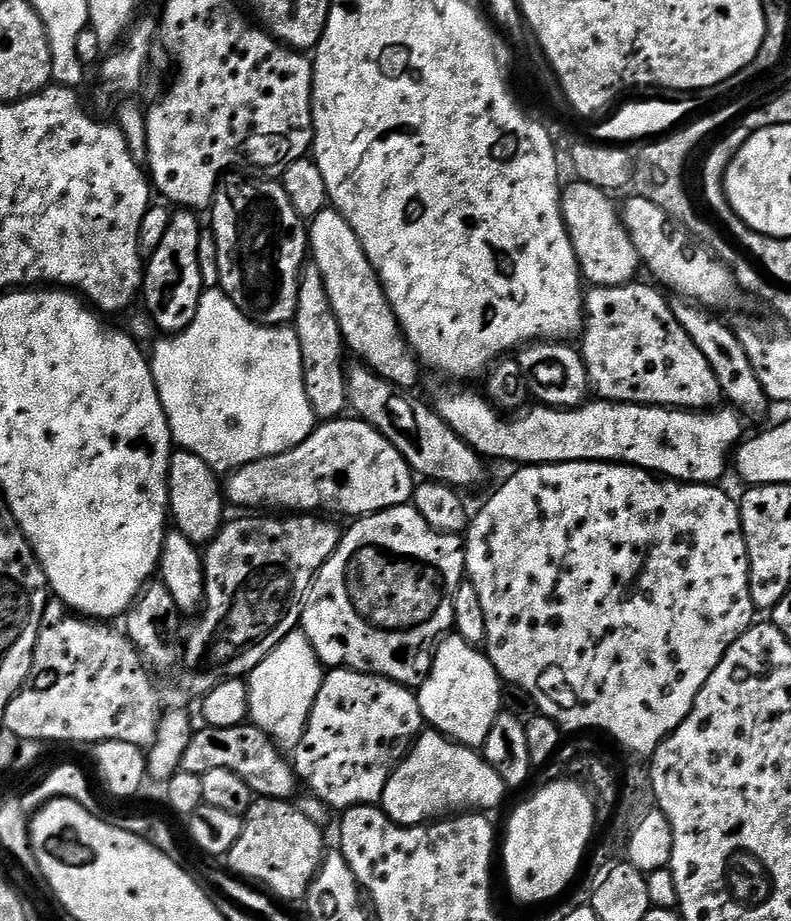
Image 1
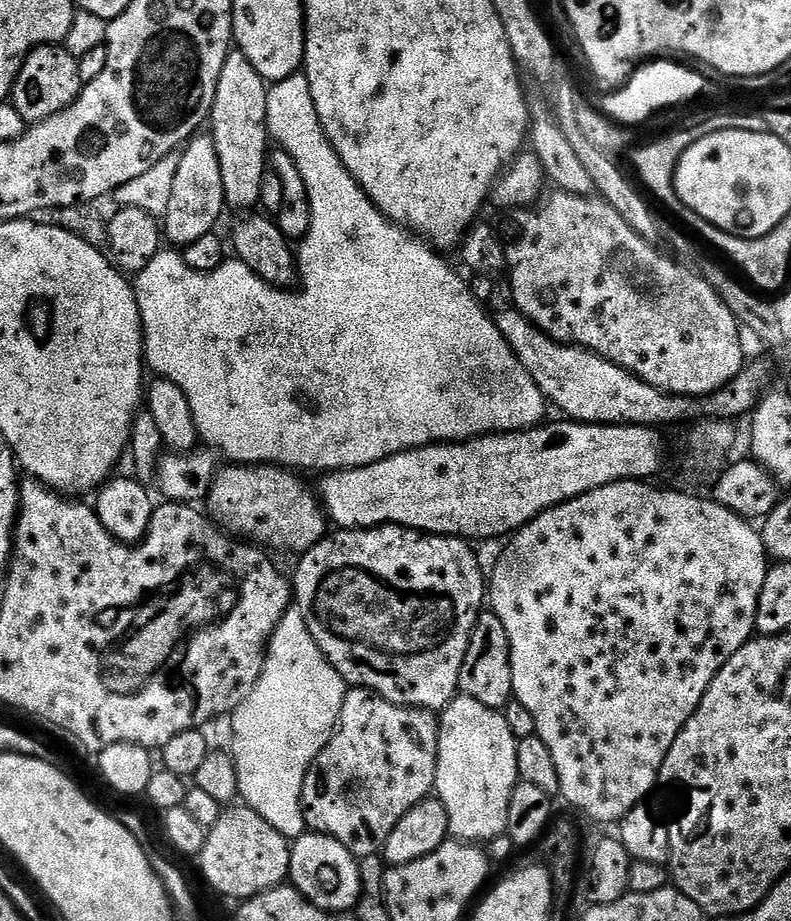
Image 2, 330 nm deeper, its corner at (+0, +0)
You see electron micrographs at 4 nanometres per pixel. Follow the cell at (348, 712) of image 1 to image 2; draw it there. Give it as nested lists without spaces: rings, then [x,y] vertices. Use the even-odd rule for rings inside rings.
[[[349,687],[344,693],[340,722],[336,726],[336,732],[333,734],[331,742],[320,751],[315,764],[313,764],[312,769],[306,774],[304,779],[305,825],[311,831],[321,832],[324,836],[329,836],[338,842],[342,842],[342,846],[346,846],[346,850],[350,850],[352,855],[357,858],[383,853],[386,838],[390,838],[390,834],[394,834],[394,826],[398,826],[398,822],[402,822],[402,818],[406,818],[406,814],[410,810],[414,810],[414,806],[418,806],[418,802],[429,799],[433,795],[436,787],[439,733],[440,725],[437,717],[431,711],[423,708],[405,708],[402,704],[395,704],[386,698],[382,698],[377,692],[371,692],[365,688]]]

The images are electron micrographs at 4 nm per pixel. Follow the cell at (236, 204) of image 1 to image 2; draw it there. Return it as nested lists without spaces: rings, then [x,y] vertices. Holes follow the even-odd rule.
[[[238,50],[229,52],[226,63],[222,65],[222,75],[218,78],[218,94],[214,94],[214,106],[212,107],[212,115],[210,117],[210,135],[214,146],[218,150],[218,166],[222,170],[222,186],[224,187],[224,203],[229,209],[232,208],[248,208],[244,210],[252,210],[259,205],[260,187],[262,186],[262,178],[266,171],[266,161],[270,156],[270,137],[268,135],[268,127],[266,126],[266,98],[268,97],[269,85],[262,78],[262,74],[258,74],[258,70],[254,70],[254,66],[250,66],[250,61],[246,59],[246,54],[242,54]]]

